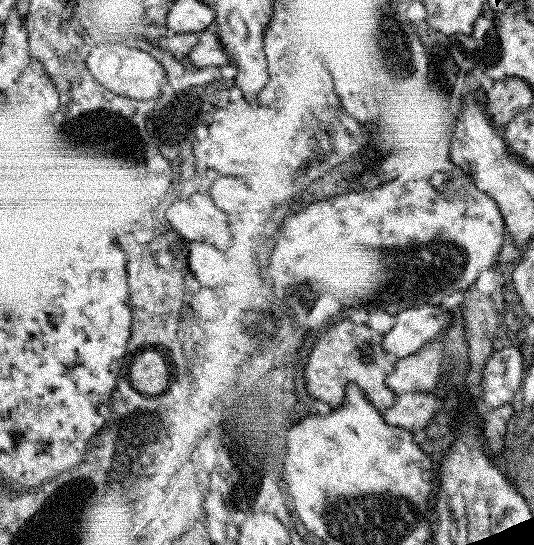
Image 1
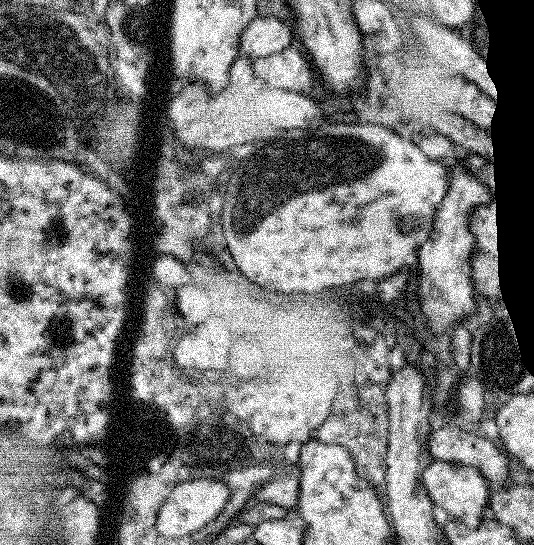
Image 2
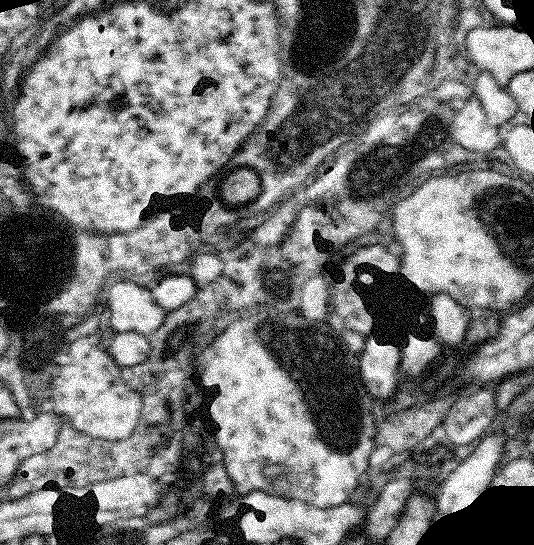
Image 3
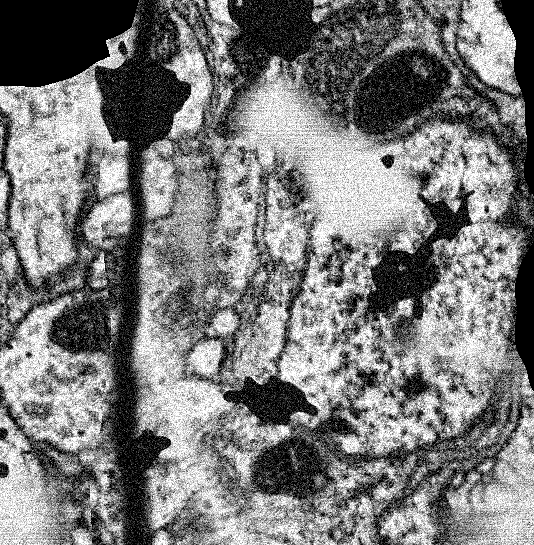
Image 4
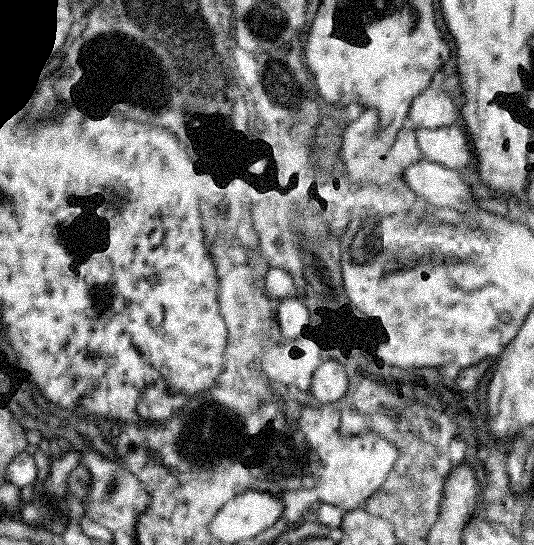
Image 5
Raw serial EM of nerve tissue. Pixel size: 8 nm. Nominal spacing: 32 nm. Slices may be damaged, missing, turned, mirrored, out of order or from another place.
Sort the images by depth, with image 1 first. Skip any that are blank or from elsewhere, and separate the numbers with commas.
1, 3, 2, 5, 4

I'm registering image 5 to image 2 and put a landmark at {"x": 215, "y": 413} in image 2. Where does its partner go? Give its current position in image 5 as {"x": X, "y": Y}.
{"x": 290, "y": 428}

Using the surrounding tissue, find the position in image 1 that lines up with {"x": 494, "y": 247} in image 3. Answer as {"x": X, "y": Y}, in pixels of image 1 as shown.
{"x": 372, "y": 489}

